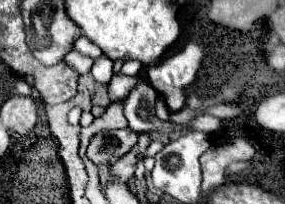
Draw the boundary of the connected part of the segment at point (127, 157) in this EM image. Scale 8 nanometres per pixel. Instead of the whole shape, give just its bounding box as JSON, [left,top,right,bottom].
[111,149,139,183]

